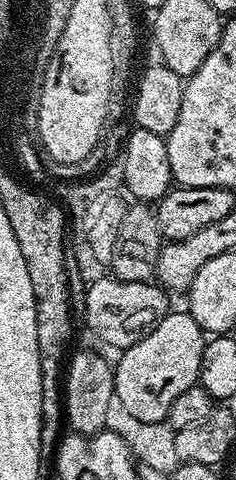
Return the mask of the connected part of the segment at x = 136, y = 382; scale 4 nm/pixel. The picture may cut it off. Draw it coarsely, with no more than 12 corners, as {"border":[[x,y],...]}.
{"border":[[170,310],[120,352],[113,393],[164,423],[198,386],[206,332]]}

